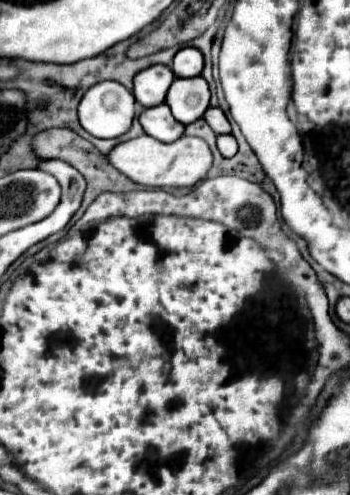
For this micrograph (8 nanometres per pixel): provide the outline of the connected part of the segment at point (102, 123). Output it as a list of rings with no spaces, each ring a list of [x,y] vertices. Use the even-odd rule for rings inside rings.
[[[99,82],[91,86],[79,102],[79,122],[95,138],[117,138],[131,128],[135,116],[135,96],[119,82]]]

